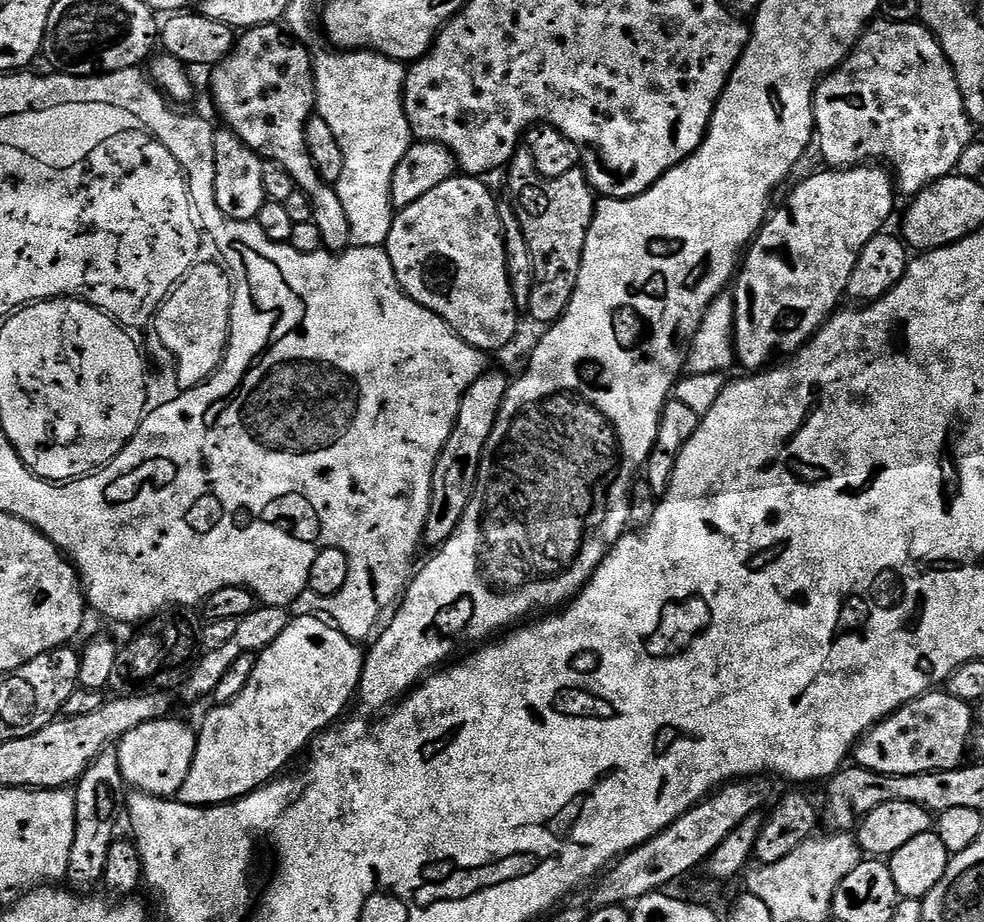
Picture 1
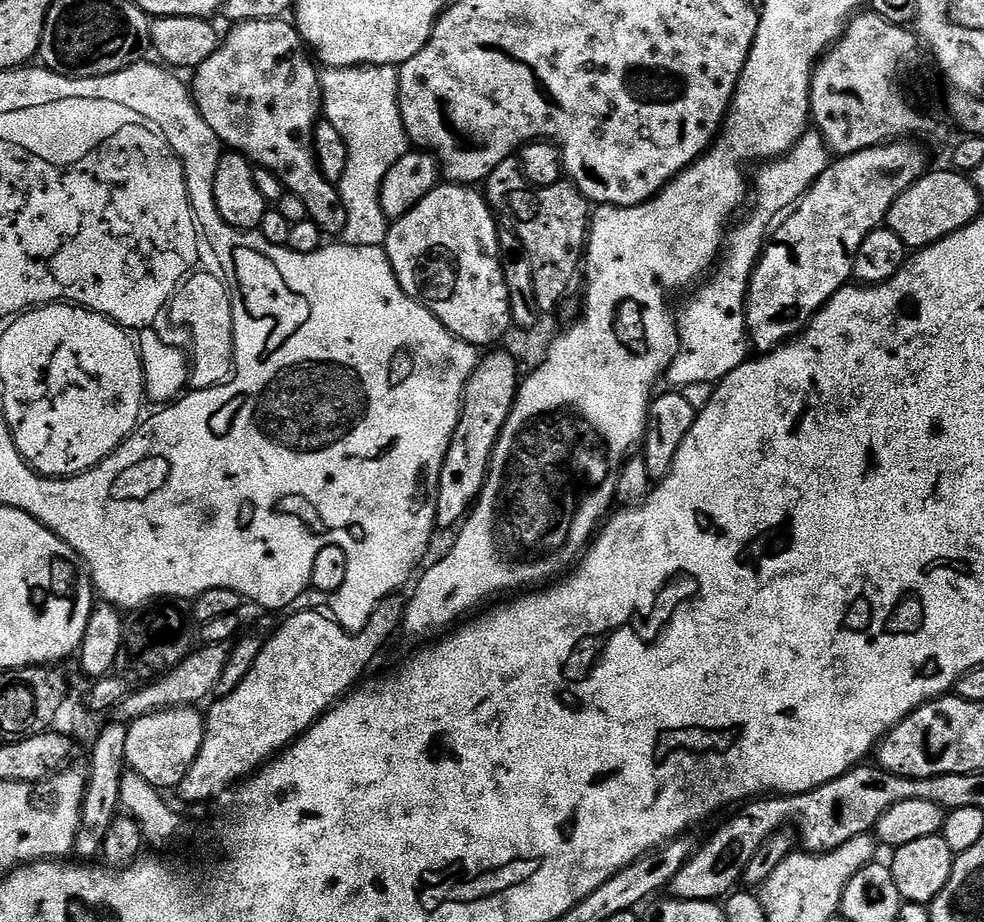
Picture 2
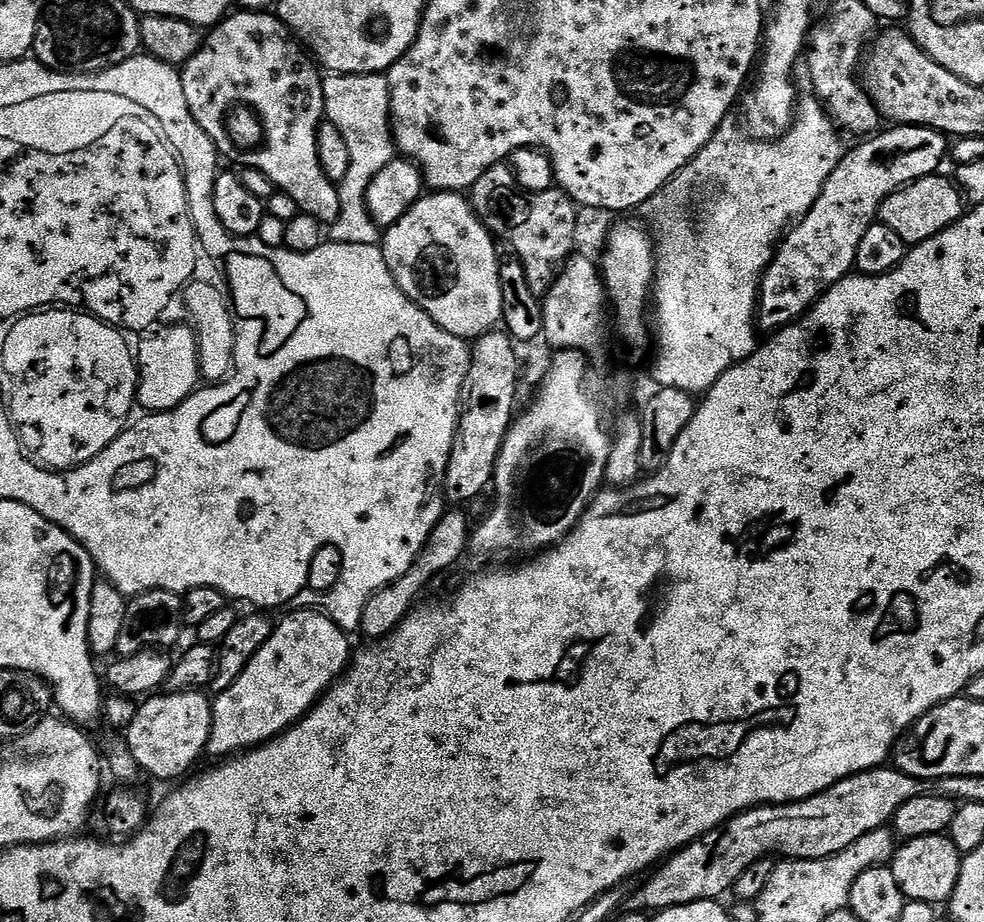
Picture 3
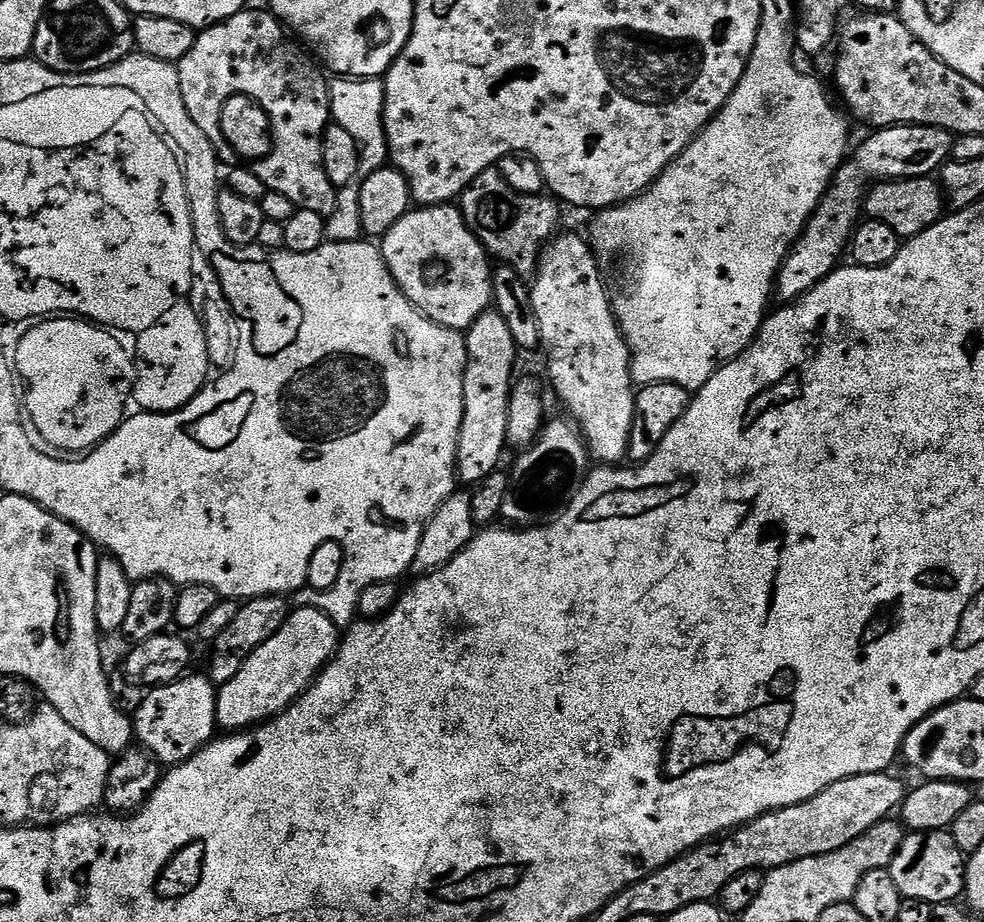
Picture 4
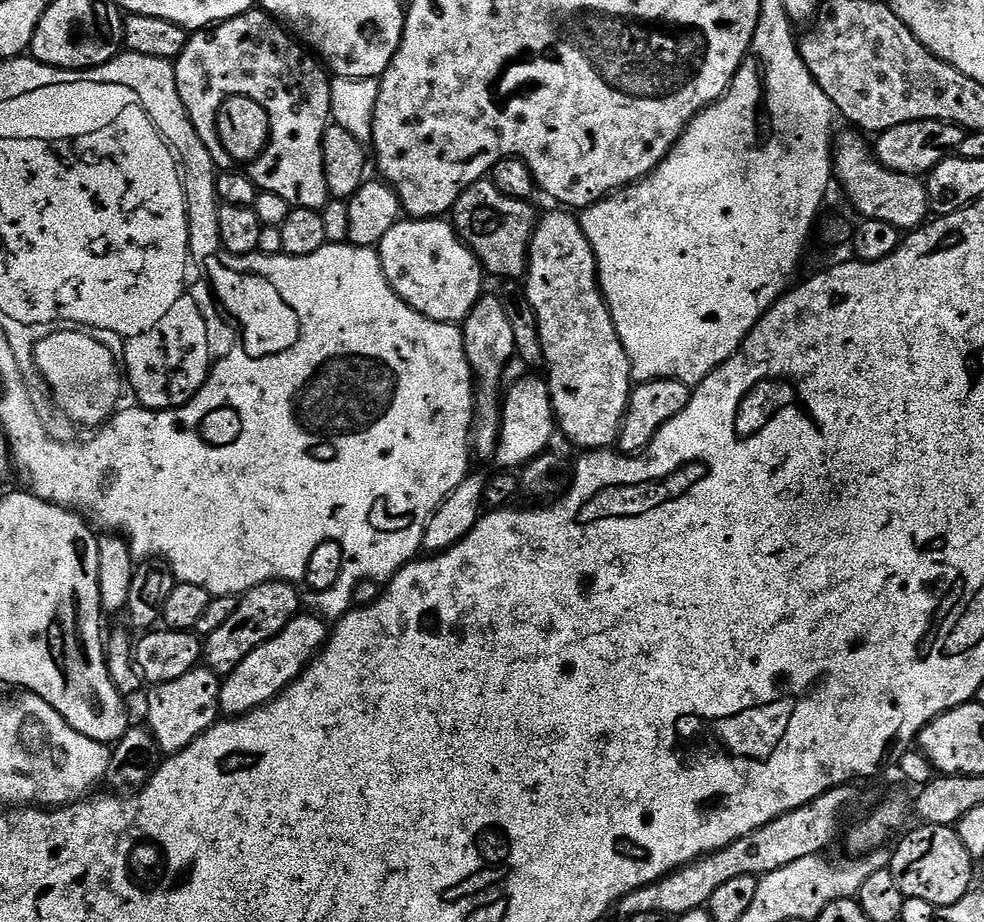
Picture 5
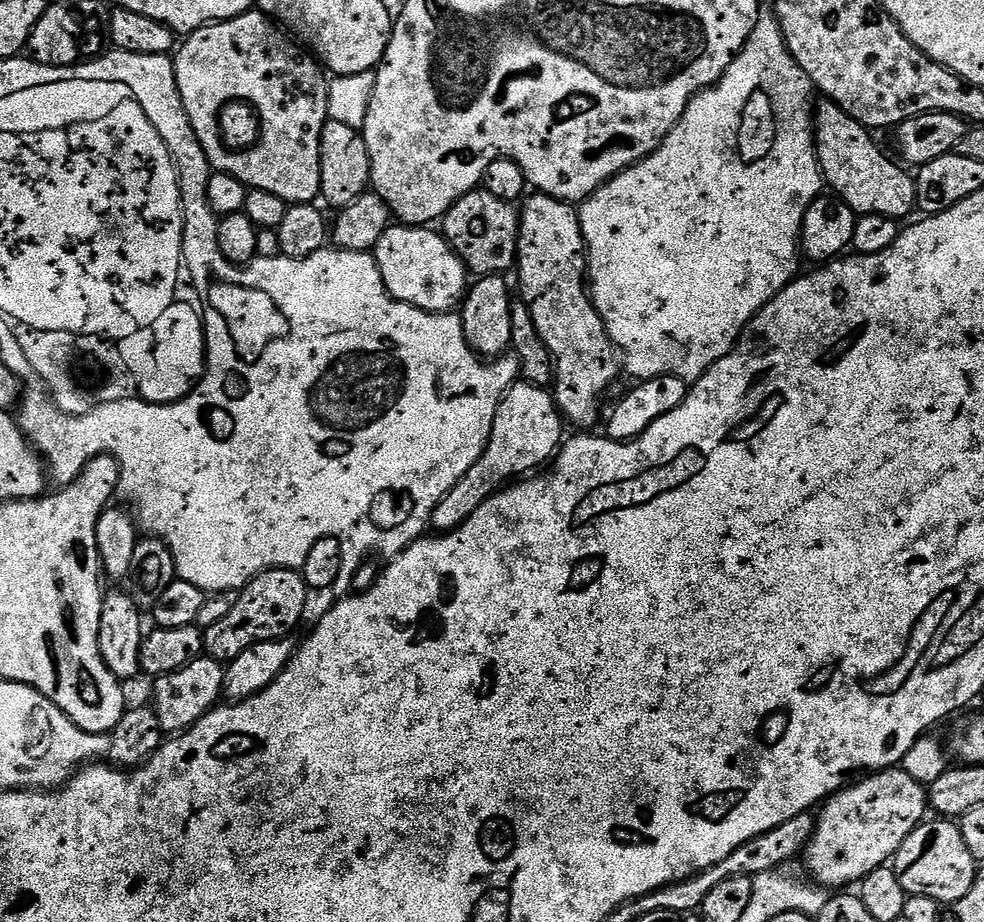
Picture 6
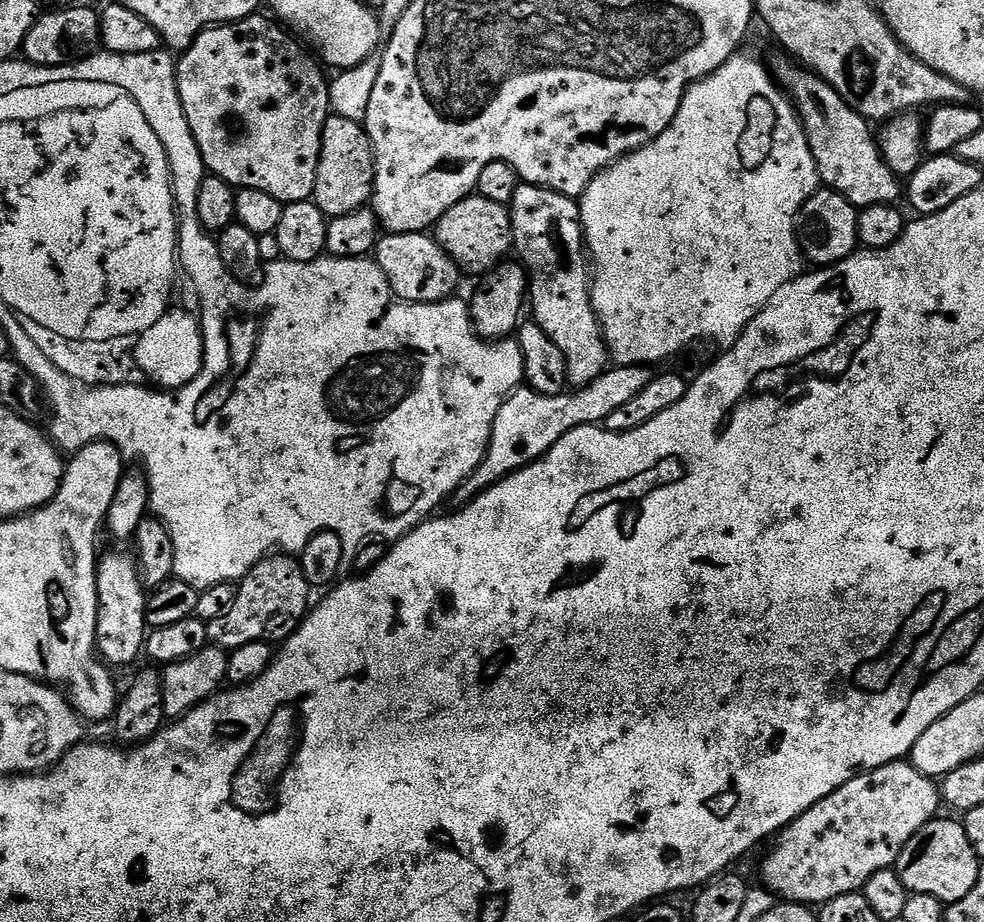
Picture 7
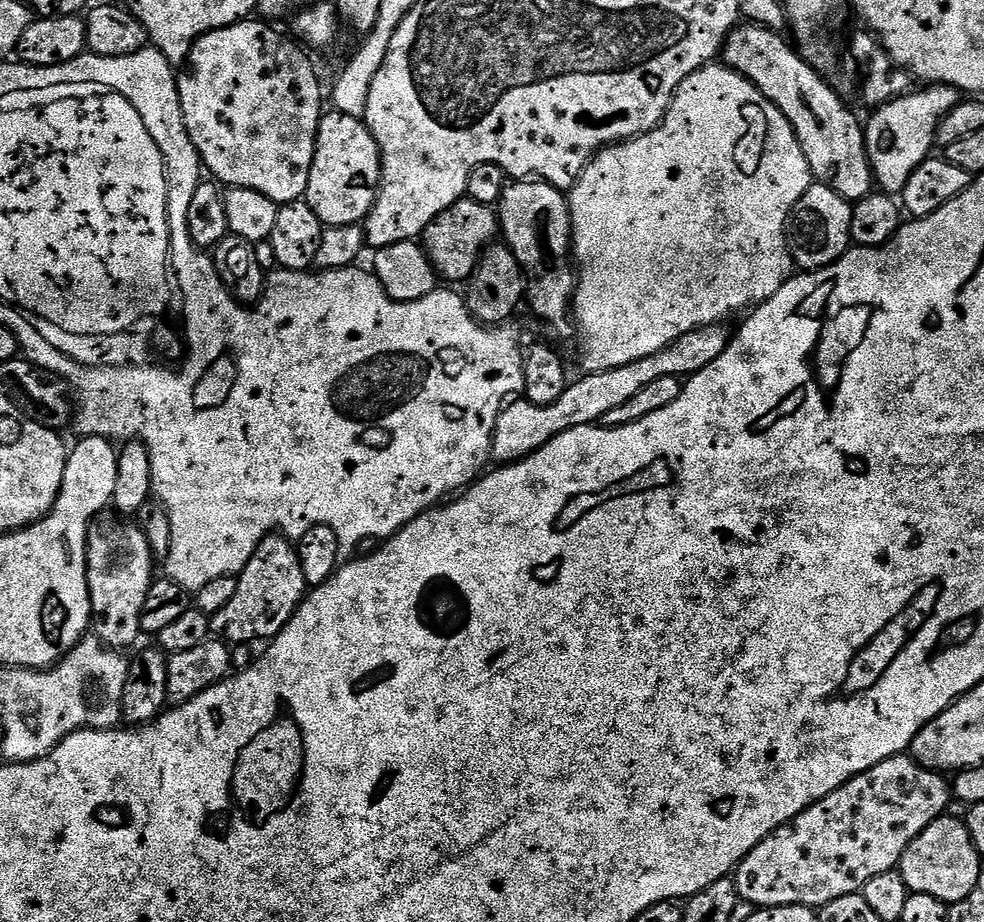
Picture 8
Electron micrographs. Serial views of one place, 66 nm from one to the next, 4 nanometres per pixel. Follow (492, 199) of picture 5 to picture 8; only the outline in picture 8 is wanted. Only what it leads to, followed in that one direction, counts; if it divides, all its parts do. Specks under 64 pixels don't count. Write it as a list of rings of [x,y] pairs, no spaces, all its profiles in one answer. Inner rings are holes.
[[[467,198],[454,202],[430,226],[426,226],[422,237],[422,247],[441,277],[448,280],[471,280],[473,272],[480,264],[480,255],[498,236],[498,216],[487,204],[479,204]]]

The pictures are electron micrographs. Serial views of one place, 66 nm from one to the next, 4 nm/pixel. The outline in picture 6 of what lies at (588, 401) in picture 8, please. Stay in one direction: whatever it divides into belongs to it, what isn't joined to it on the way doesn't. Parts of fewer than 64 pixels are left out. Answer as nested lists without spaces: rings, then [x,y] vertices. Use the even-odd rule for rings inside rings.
[[[525,380],[515,381],[500,400],[484,453],[474,466],[470,466],[466,475],[454,482],[442,502],[434,506],[431,527],[440,534],[453,532],[470,518],[470,514],[474,514],[474,510],[478,510],[478,506],[482,506],[482,502],[496,495],[513,478],[524,478],[543,469],[555,457],[565,439],[564,426],[566,420],[548,388],[539,388]]]

